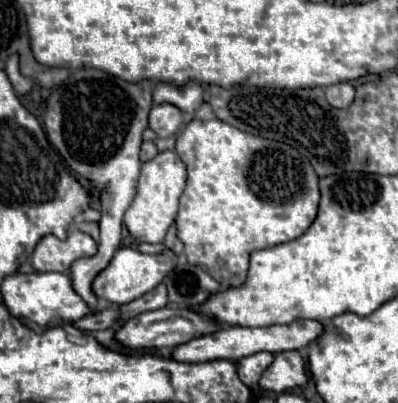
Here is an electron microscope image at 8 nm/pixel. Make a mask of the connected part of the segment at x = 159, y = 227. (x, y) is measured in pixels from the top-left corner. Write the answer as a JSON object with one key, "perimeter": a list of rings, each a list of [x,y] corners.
{"perimeter":[[[164,150],[158,152],[156,158],[142,164],[136,196],[130,208],[124,214],[126,228],[138,242],[162,242],[168,226],[174,222],[178,212],[178,200],[186,186],[186,164],[178,158],[176,152]]]}

